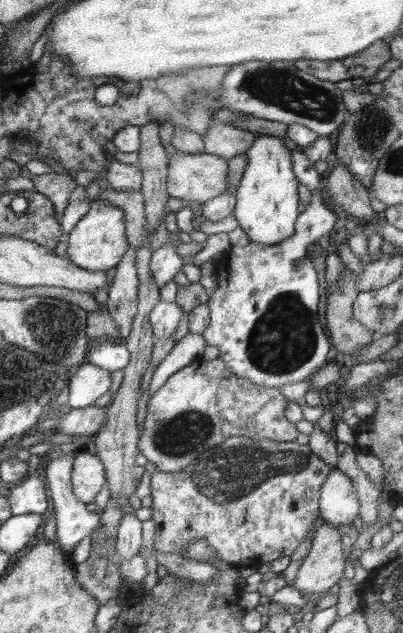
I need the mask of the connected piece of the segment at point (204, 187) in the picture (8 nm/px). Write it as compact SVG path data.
M176 151L170 159L169 182L166 188L172 198L181 201L197 201L200 204L229 191L227 160L213 154L186 154Z

